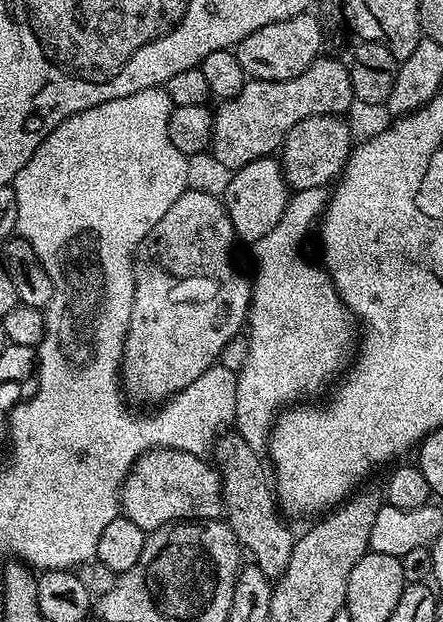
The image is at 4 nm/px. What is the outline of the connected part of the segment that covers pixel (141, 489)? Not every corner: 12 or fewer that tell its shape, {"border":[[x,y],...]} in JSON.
{"border":[[159,447],[122,485],[121,514],[147,533],[223,514],[222,476]]}

